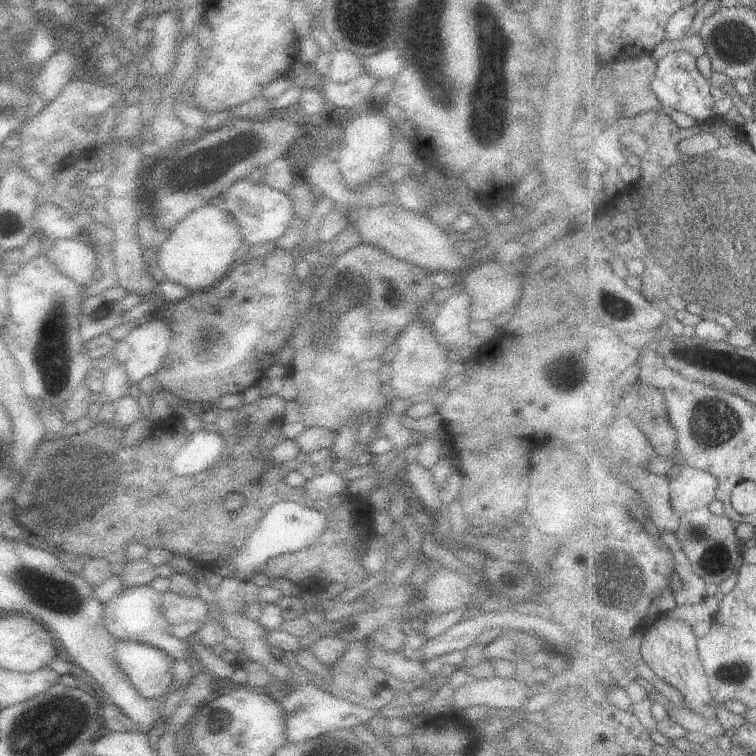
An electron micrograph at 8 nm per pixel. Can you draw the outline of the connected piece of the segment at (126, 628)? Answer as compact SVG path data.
M150 585L125 588L118 598L105 606L105 625L116 640L136 641L159 648L174 660L184 659L190 663L192 648L186 640L174 635L171 624L166 620L162 594Z

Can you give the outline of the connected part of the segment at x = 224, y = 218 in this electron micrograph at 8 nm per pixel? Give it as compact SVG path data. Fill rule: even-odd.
M209 202L205 203L187 214L171 230L158 252L156 263L168 281L181 284L191 293L209 289L212 284L219 283L240 260L236 254L244 254L245 245L242 244L240 234L240 225L232 214Z

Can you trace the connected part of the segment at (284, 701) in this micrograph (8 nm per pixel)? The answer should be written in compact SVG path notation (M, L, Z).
M301 682L296 688L285 691L279 699L283 708L285 735L287 742L306 742L318 734L328 734L335 730L353 729L362 723L367 723L377 712L364 706L358 706L342 697L332 696L318 684Z

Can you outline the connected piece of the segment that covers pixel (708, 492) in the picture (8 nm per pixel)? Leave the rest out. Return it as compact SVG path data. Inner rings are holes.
M686 460L678 464L678 470L680 468L680 476L672 482L671 501L674 508L684 514L709 507L718 498L718 478L708 471L690 466Z

